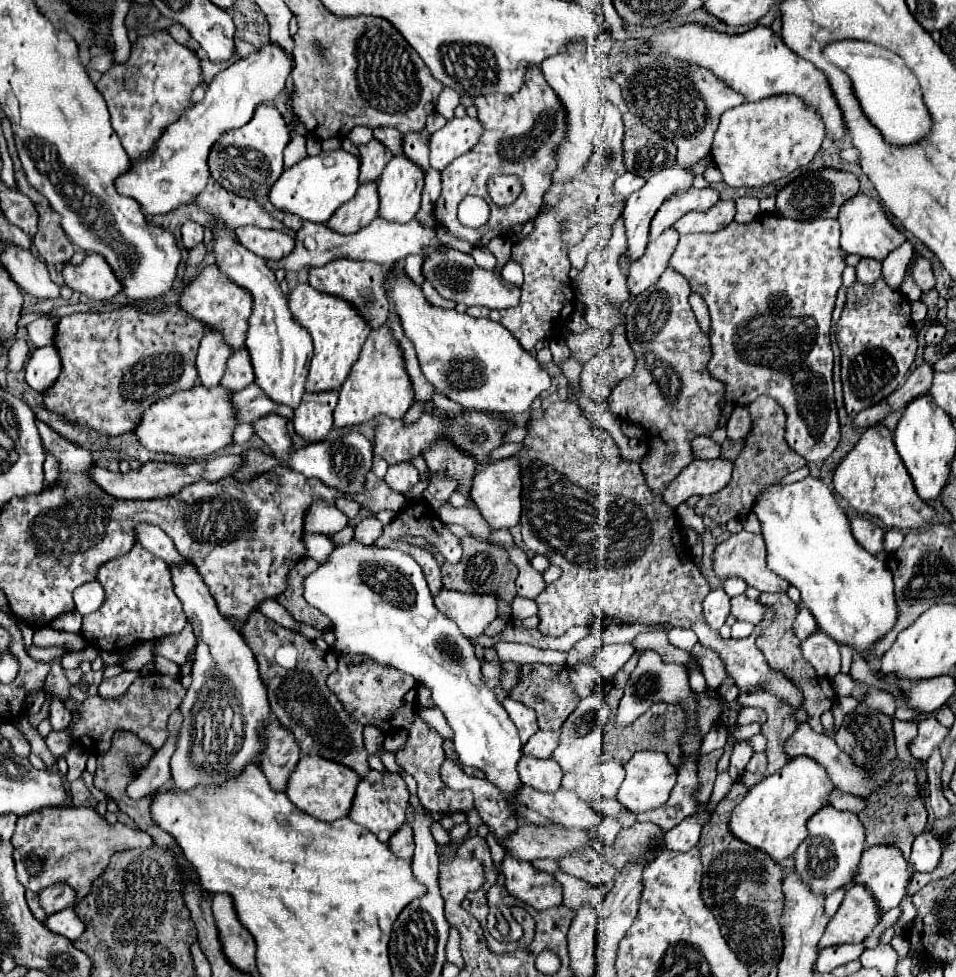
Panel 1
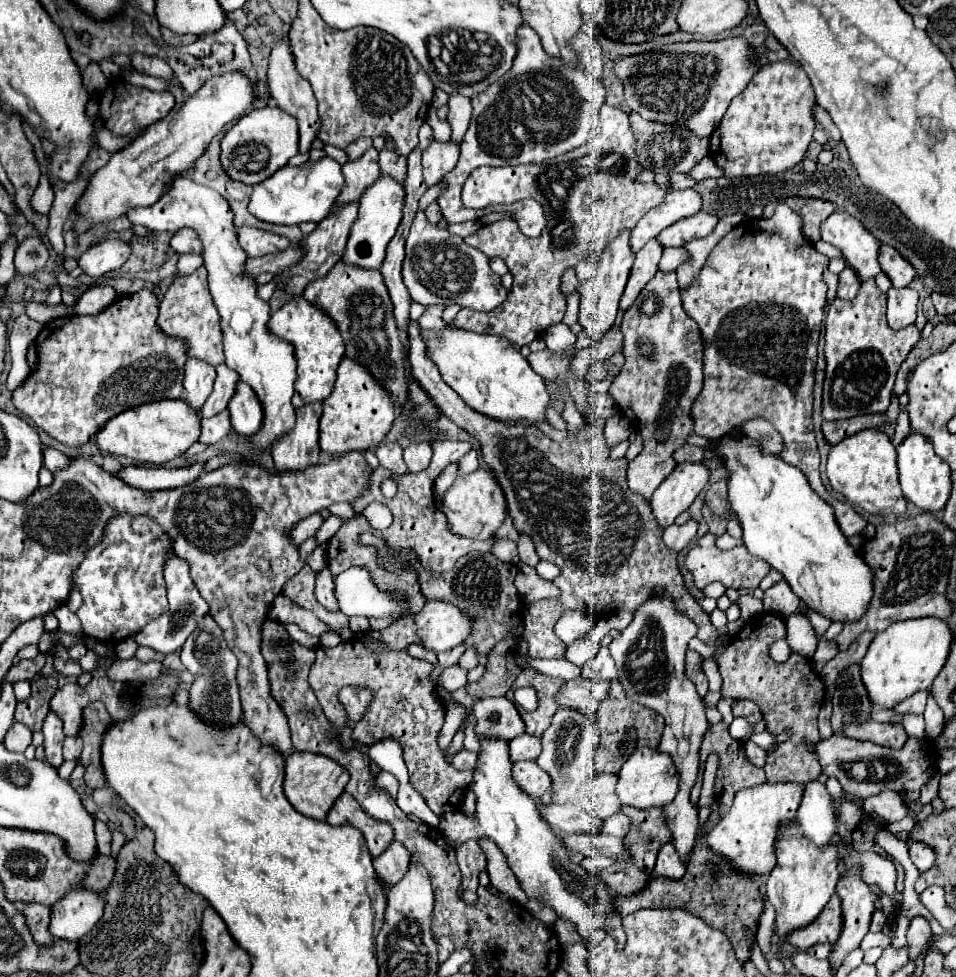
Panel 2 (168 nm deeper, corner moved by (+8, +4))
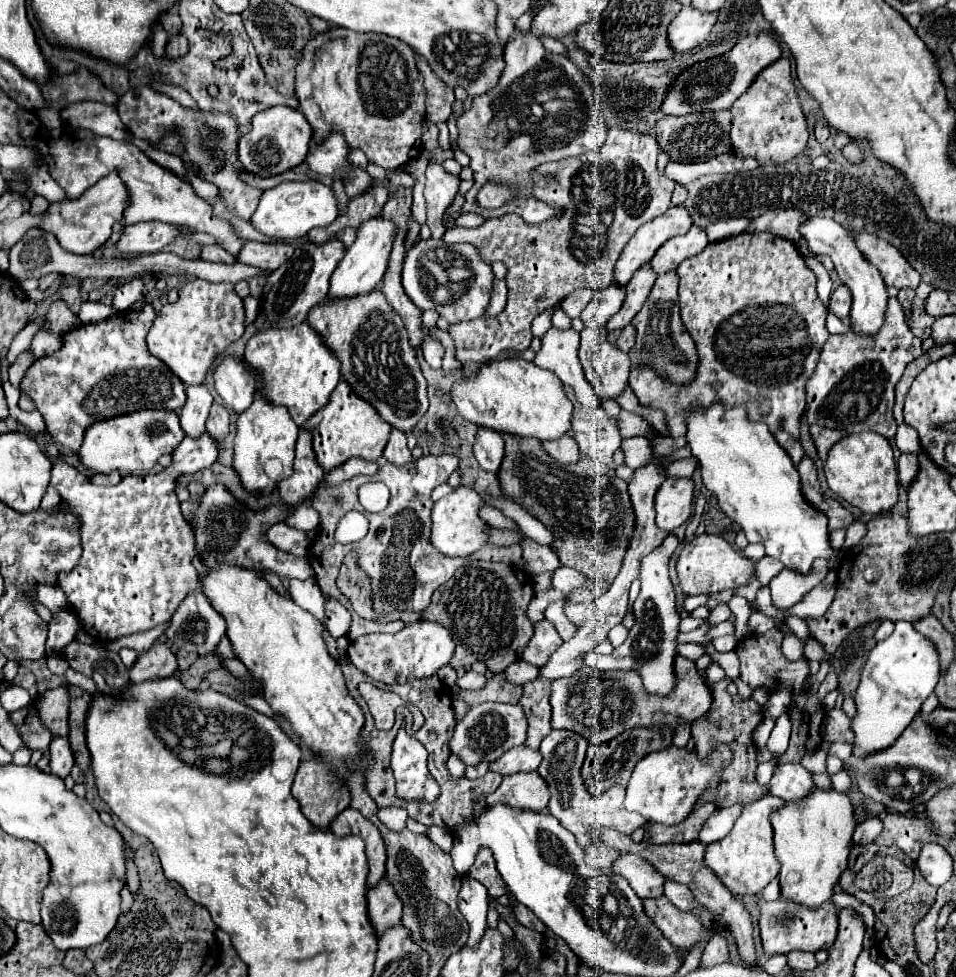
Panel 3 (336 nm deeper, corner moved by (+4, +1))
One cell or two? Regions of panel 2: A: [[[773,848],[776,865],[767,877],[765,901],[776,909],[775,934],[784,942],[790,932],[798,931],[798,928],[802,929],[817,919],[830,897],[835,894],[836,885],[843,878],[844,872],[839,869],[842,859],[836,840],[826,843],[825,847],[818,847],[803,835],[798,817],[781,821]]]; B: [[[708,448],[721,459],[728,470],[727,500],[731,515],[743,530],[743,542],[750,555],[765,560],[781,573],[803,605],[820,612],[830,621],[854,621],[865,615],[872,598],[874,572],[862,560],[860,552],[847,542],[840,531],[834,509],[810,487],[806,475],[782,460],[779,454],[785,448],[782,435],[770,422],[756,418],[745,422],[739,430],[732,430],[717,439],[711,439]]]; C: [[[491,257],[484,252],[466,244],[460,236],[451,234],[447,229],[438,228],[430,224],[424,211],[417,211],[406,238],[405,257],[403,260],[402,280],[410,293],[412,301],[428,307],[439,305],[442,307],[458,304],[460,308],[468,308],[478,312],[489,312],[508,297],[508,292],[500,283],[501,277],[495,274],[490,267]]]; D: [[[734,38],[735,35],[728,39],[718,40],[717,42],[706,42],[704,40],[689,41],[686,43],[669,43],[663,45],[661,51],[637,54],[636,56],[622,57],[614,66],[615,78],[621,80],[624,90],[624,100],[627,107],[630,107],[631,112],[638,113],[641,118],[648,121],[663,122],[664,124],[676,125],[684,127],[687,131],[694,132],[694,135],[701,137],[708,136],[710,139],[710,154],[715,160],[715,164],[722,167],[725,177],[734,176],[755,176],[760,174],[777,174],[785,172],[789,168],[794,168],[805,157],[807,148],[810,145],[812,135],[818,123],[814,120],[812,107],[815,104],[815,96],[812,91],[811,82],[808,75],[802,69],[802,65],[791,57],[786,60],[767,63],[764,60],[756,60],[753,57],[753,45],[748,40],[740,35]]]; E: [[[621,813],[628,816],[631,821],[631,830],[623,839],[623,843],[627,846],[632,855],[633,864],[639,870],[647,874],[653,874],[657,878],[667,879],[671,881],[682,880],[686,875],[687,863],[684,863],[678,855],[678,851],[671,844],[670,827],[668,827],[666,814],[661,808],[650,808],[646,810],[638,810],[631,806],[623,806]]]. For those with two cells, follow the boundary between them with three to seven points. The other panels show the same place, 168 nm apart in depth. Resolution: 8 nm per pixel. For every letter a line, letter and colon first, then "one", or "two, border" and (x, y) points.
A: one
B: two, border (737, 430), (750, 438), (755, 438), (765, 452), (778, 455)
C: one
D: two, border (764, 61), (742, 91), (728, 104), (719, 124), (710, 134), (710, 137)
E: two, border (671, 842), (667, 841), (659, 849), (652, 870), (653, 873)

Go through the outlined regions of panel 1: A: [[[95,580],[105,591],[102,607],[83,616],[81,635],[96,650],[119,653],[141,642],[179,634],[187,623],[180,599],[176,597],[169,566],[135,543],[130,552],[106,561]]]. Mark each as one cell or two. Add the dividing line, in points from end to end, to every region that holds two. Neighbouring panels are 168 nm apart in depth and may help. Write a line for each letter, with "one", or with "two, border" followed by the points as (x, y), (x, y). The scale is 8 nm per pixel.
A: one

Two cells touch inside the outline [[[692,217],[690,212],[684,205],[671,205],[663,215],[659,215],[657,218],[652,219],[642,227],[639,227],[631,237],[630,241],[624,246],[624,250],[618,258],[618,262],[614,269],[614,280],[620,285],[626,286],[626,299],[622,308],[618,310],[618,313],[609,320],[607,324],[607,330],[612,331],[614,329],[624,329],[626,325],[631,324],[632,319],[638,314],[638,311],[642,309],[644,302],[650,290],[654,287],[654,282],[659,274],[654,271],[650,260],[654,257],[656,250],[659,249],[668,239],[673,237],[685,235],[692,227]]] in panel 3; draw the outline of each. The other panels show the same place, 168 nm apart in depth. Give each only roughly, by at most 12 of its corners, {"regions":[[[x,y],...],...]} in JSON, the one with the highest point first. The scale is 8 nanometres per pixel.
{"regions":[[[684,205],[639,227],[624,246],[614,280],[627,285],[668,239],[685,235]],[[650,261],[626,285],[607,330],[624,329],[642,309],[659,274]]]}

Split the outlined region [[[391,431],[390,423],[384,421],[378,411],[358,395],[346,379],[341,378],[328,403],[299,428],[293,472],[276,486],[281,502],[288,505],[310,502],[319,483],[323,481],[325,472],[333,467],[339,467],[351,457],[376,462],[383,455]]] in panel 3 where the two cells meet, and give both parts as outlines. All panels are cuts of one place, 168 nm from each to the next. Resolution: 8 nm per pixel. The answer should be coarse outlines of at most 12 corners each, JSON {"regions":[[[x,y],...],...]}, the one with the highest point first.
{"regions":[[[344,378],[302,427],[324,472],[376,462],[392,431]],[[300,427],[293,472],[276,486],[283,504],[310,502],[325,472]]]}

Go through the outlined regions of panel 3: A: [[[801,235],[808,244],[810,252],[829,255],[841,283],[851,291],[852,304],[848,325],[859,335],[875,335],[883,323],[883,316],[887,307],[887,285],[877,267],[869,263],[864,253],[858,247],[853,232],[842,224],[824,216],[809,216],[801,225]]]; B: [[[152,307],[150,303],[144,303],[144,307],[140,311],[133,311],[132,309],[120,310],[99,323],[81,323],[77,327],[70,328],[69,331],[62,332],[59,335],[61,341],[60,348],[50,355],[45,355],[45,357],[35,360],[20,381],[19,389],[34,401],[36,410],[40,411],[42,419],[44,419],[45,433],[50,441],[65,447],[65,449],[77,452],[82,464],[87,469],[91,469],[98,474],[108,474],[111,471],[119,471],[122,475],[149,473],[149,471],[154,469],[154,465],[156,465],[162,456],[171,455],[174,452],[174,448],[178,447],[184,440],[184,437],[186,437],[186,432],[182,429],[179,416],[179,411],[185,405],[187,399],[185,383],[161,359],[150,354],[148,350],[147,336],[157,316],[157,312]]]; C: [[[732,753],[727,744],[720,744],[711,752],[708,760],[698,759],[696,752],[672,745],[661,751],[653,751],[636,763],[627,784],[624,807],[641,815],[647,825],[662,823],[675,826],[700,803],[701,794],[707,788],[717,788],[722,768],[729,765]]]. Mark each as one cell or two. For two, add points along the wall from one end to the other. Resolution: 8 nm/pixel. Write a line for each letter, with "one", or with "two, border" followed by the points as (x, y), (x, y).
A: one
B: two, border (178, 413), (166, 408), (140, 409), (99, 420), (85, 430), (77, 452)
C: one

